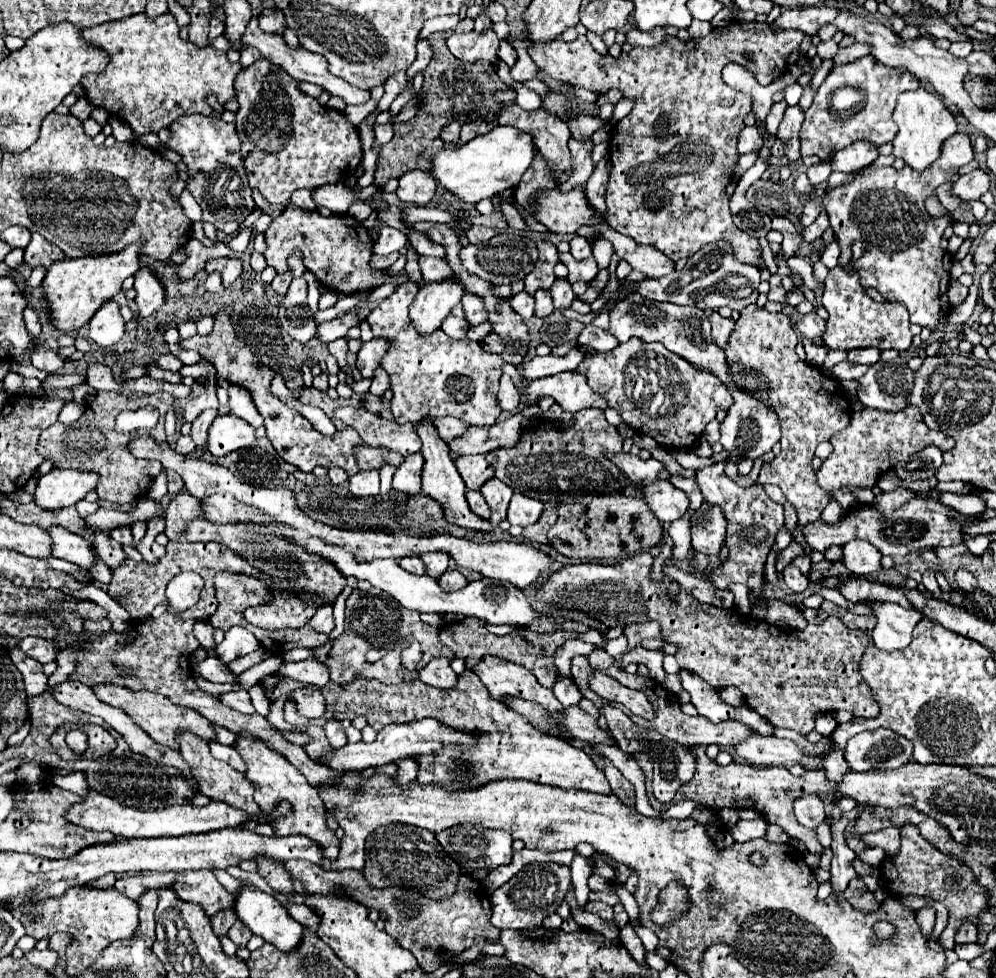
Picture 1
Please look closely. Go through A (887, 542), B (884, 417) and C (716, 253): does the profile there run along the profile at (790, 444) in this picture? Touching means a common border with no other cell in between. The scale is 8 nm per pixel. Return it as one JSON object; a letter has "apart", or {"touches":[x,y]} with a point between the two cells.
{"A":{"touches":[811,521]},"B":{"touches":[843,428]},"C":{"touches":[747,306]}}

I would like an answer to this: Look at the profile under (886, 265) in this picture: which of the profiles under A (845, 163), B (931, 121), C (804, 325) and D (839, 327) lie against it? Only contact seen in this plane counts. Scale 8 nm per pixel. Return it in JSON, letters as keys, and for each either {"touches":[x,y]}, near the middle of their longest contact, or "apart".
{"A":{"touches":[862,168]},"B":{"touches":[935,160]},"C":"apart","D":{"touches":[855,275]}}

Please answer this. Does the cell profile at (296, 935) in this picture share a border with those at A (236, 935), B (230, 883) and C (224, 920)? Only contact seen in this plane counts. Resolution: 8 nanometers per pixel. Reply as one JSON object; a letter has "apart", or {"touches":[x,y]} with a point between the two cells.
{"A":{"touches":[246,926]},"B":{"touches":[238,888]},"C":{"touches":[235,913]}}

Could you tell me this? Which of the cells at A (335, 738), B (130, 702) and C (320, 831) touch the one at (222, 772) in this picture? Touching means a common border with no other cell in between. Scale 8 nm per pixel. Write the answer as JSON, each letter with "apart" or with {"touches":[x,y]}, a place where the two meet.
{"A":"apart","B":{"touches":[190,732]},"C":{"touches":[253,792]}}

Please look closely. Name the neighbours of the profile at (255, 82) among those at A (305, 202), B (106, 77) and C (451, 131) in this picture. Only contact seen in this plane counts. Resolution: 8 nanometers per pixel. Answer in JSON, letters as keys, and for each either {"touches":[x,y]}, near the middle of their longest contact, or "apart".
{"A":{"touches":[297,189]},"B":{"touches":[235,80]},"C":"apart"}

